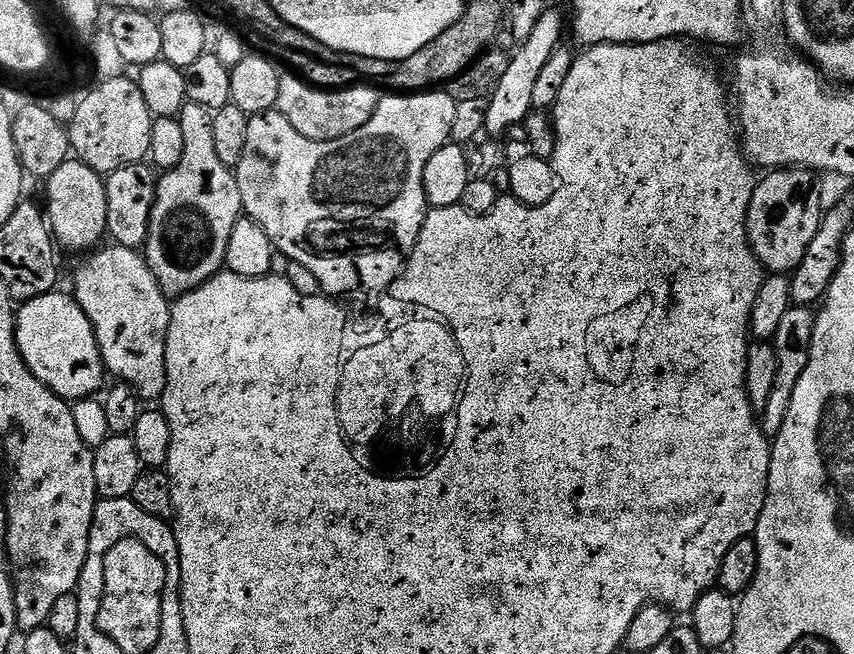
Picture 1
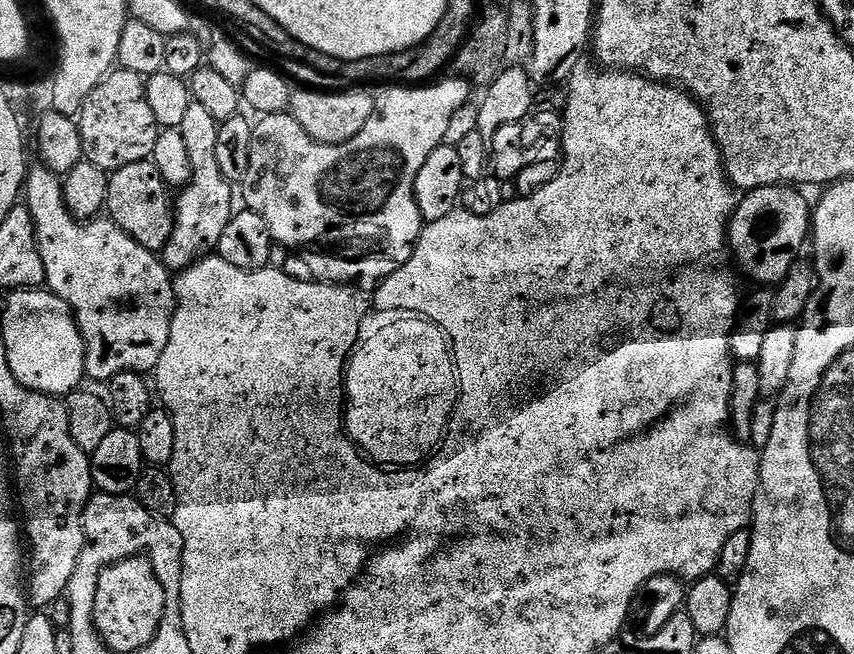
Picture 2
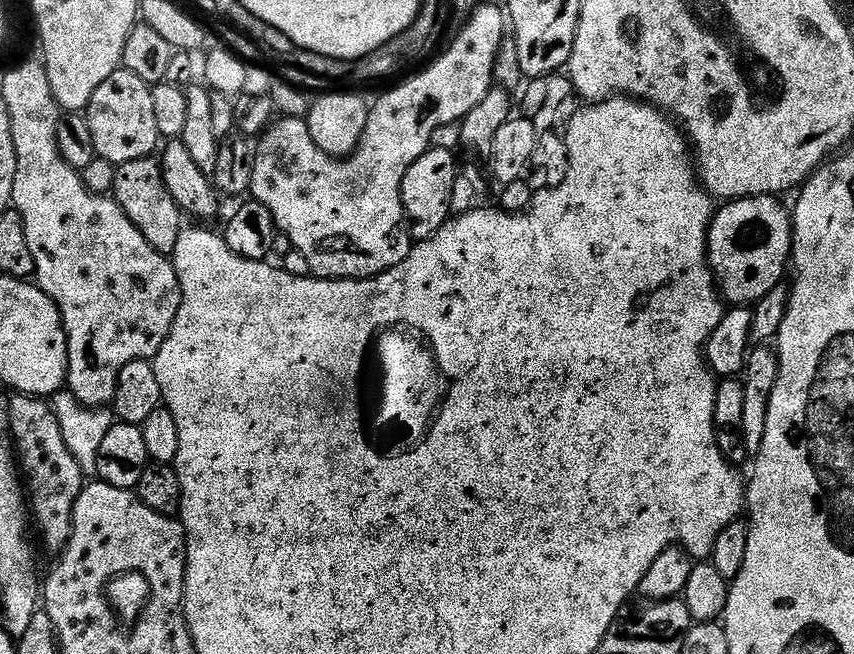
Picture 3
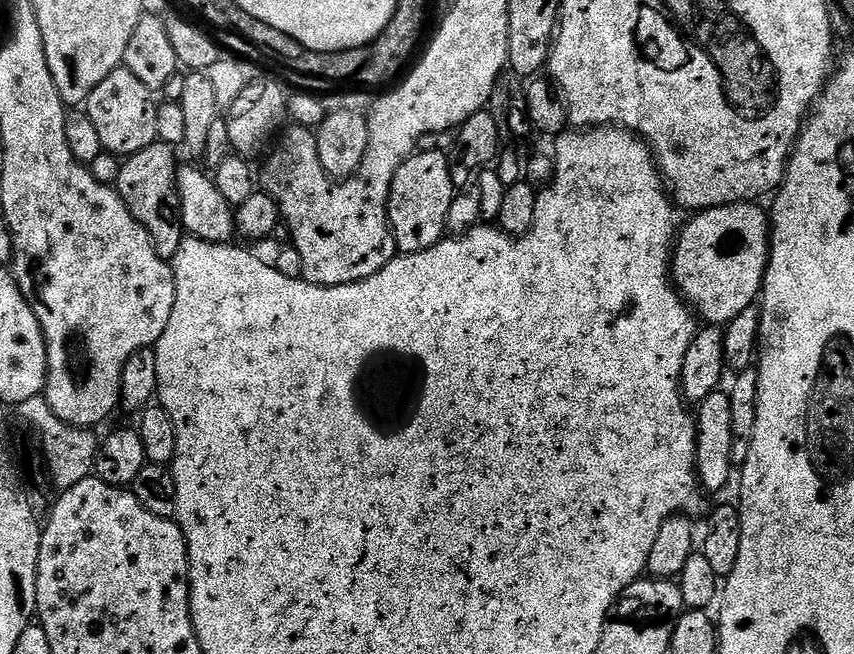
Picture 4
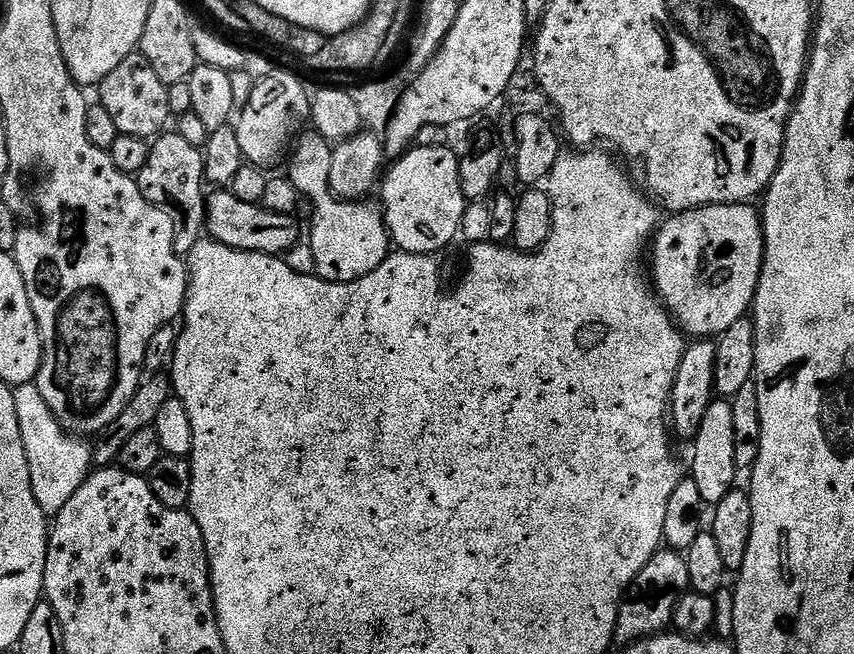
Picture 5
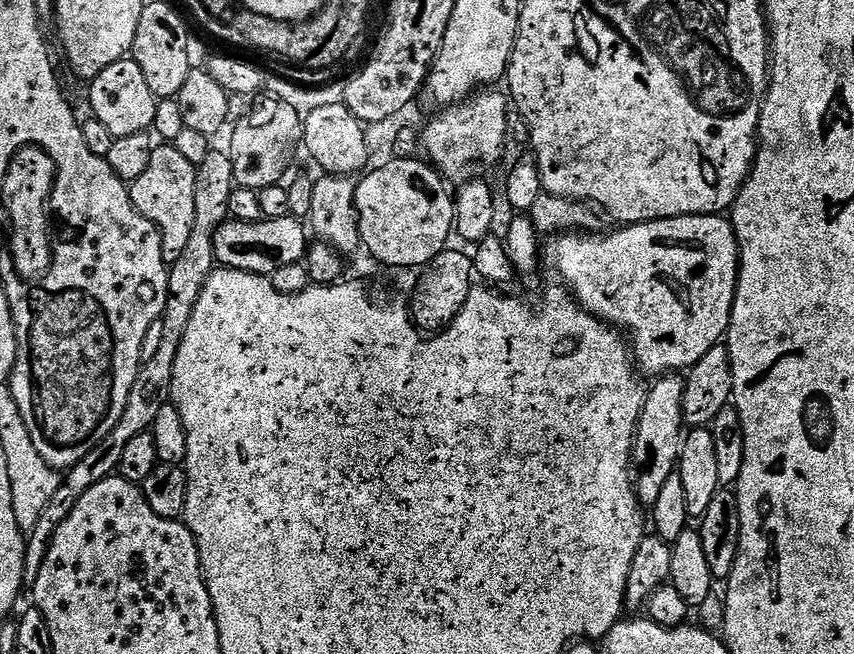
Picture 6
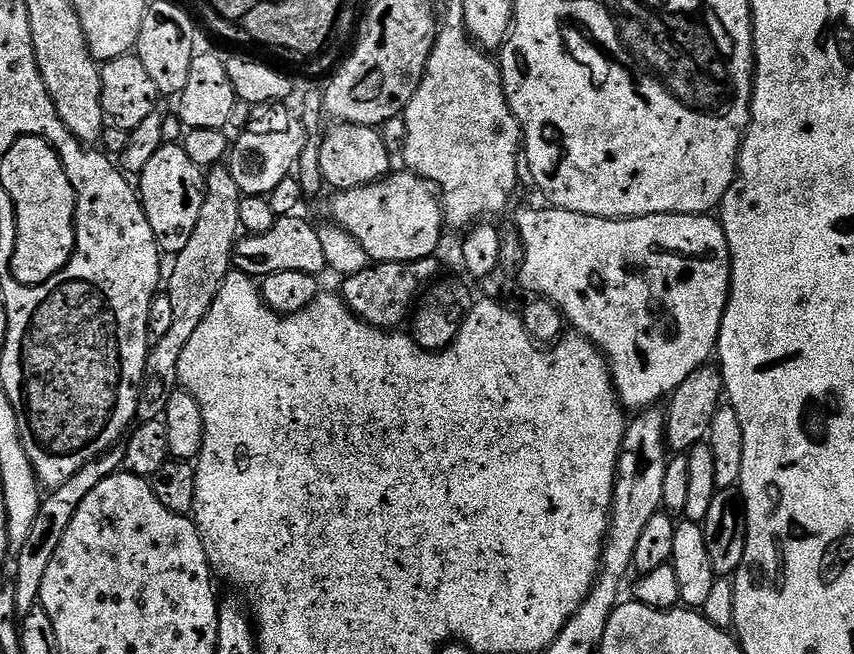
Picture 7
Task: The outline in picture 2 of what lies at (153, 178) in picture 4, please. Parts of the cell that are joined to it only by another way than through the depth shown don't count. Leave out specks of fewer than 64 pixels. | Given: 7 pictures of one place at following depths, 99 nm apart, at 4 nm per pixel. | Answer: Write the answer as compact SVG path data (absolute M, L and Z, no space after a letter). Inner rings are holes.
M151 160L122 166L122 170L111 173L108 178L108 193L104 203L107 219L122 226L122 230L126 230L126 234L130 234L138 246L146 246L146 250L157 254L163 253L176 225L174 200L168 195L169 186Z

